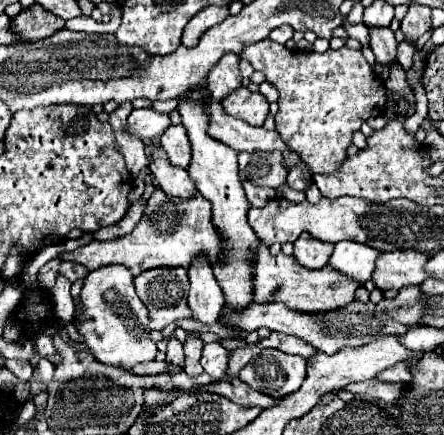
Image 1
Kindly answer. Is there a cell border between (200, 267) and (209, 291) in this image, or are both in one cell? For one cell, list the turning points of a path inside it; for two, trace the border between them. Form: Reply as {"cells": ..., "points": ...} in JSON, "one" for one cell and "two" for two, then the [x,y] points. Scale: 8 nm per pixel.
{"cells":"one","points":[[204,279]]}

